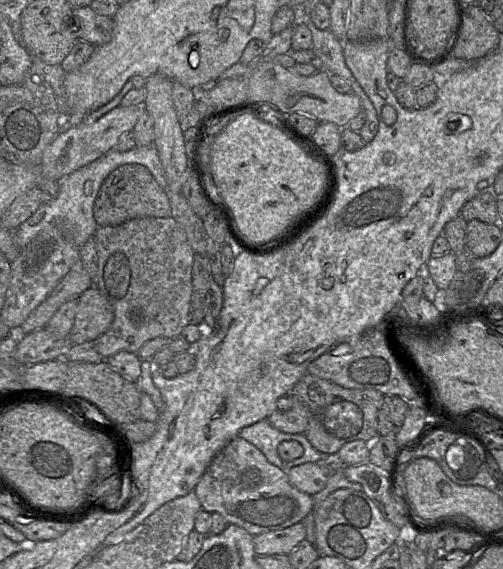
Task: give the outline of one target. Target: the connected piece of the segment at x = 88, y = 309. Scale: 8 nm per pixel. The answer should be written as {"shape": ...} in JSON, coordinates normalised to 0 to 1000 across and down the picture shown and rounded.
{"shape":[[[187,501],[153,525],[155,536],[137,594],[143,605],[163,605],[209,585],[227,562],[227,543]]]}

